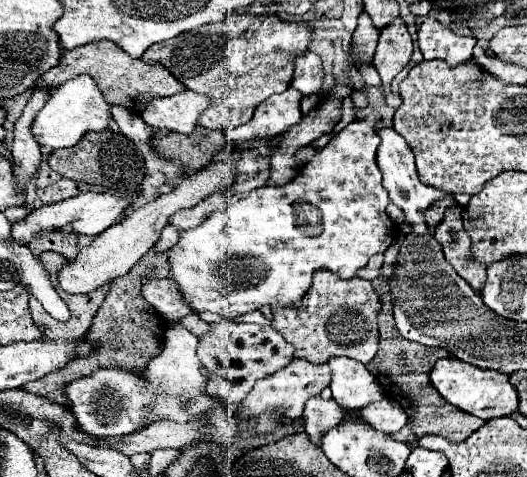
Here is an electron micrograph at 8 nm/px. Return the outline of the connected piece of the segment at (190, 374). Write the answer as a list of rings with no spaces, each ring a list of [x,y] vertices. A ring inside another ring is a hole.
[[[173,324],[173,326],[167,326],[163,352],[159,356],[155,356],[155,360],[151,360],[149,368],[145,370],[145,380],[137,378],[135,374],[131,374],[127,370],[99,370],[89,378],[81,378],[77,382],[71,382],[67,386],[67,398],[71,398],[71,412],[75,414],[75,418],[79,422],[79,428],[83,428],[89,434],[95,434],[99,438],[109,438],[109,436],[131,434],[139,426],[151,424],[159,418],[173,418],[175,422],[183,422],[183,420],[191,420],[193,416],[205,416],[205,418],[209,418],[209,426],[203,430],[205,438],[221,442],[225,446],[231,446],[235,436],[239,436],[247,428],[247,422],[243,426],[243,422],[239,422],[217,398],[207,396],[205,378],[199,372],[201,362],[199,362],[199,356],[197,356],[197,348],[199,348],[199,338],[193,336],[189,330],[185,330],[183,326]],[[185,406],[189,406],[187,412],[183,410]]]

